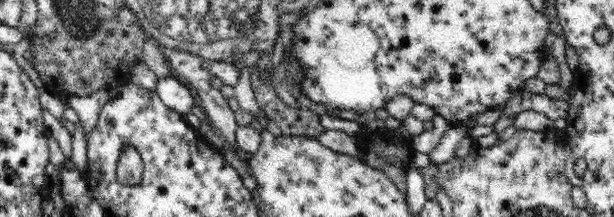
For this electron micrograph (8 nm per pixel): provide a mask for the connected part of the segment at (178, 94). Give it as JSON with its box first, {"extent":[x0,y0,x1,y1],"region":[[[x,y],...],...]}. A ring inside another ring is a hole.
{"extent":[154,75,195,116],"region":[[[171,75],[158,78],[154,90],[169,108],[184,116],[195,106],[191,90]]]}

